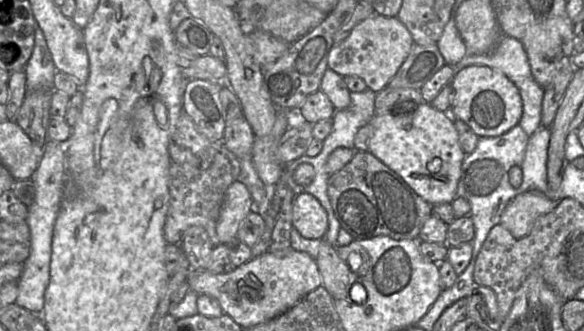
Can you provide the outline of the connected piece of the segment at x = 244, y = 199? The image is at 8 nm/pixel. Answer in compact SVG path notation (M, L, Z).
M239 180L234 181L226 190L216 234L220 244L228 244L235 237L240 224L253 210L253 200L247 187Z

